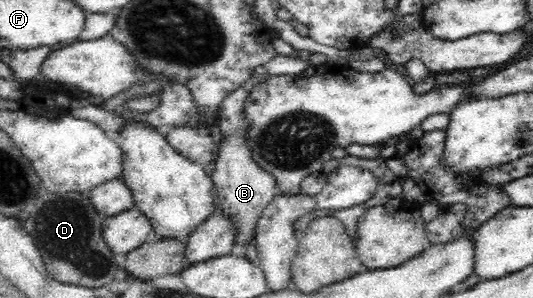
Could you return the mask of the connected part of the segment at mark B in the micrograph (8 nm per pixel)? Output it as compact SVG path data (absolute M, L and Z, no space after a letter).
M259 65L254 68L249 78L240 84L239 88L221 100L218 106L219 110L215 114L216 125L221 131L221 144L218 148L218 159L215 170L213 170L212 183L214 189L217 190L219 203L223 205L223 211L229 213L231 219L235 221L235 227L237 227L237 242L235 244L239 246L247 246L251 240L254 242L256 222L261 216L262 210L277 194L275 191L276 178L253 159L253 150L247 141L249 140L247 132L251 130L253 121L247 117L245 104L253 88L269 78L271 78L271 73L267 71L267 67Z

